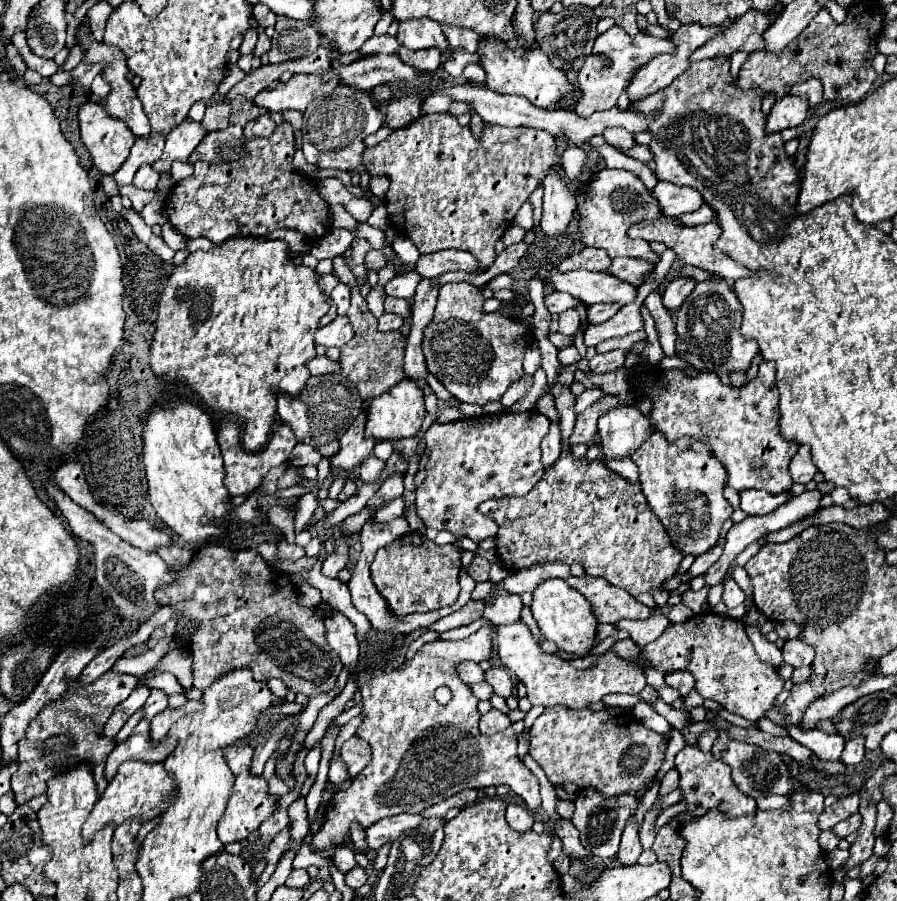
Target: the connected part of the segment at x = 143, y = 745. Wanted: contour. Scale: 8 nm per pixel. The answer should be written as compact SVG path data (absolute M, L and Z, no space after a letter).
M139 721L127 741L119 743L105 761L105 779L111 781L123 761L139 759L139 761L163 761L175 747L173 737L165 737L157 745L149 741L149 721Z

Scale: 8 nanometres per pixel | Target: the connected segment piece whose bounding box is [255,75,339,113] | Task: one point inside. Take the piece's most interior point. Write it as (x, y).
(300, 90)

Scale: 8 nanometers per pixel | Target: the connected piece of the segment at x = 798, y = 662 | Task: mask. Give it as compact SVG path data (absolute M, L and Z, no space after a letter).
M799 639L785 641L785 645L783 645L781 651L783 651L783 663L787 663L787 665L791 665L795 669L797 667L803 667L803 665L811 665L813 663L813 657L815 657L813 647L809 649Z

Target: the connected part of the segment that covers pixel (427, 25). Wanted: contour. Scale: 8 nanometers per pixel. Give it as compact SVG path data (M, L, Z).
M429 17L399 23L397 39L403 47L415 49L415 51L431 49L431 47L439 51L447 51L451 47L449 39L443 33L443 25L439 25L437 21L431 21Z

